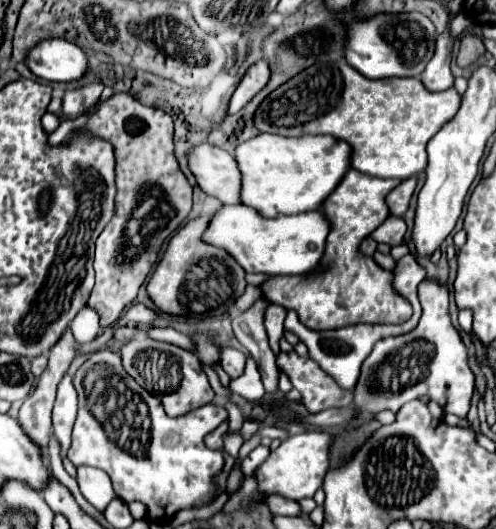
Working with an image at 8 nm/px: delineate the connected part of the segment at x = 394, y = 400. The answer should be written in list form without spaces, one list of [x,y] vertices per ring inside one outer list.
[[[425,279],[419,285],[419,301],[423,307],[423,315],[419,319],[419,325],[405,333],[405,335],[397,335],[397,337],[387,337],[375,343],[373,351],[367,355],[367,359],[361,365],[361,375],[357,379],[355,391],[353,391],[353,407],[357,409],[357,415],[353,419],[353,423],[349,423],[351,427],[359,427],[363,423],[369,423],[377,417],[379,411],[393,411],[397,413],[407,401],[419,399],[421,395],[427,395],[431,401],[437,401],[439,407],[445,413],[457,415],[457,417],[465,417],[469,411],[469,403],[473,397],[473,373],[467,365],[467,349],[459,337],[459,333],[453,329],[451,319],[449,319],[449,293],[445,283],[437,283],[435,279]]]

